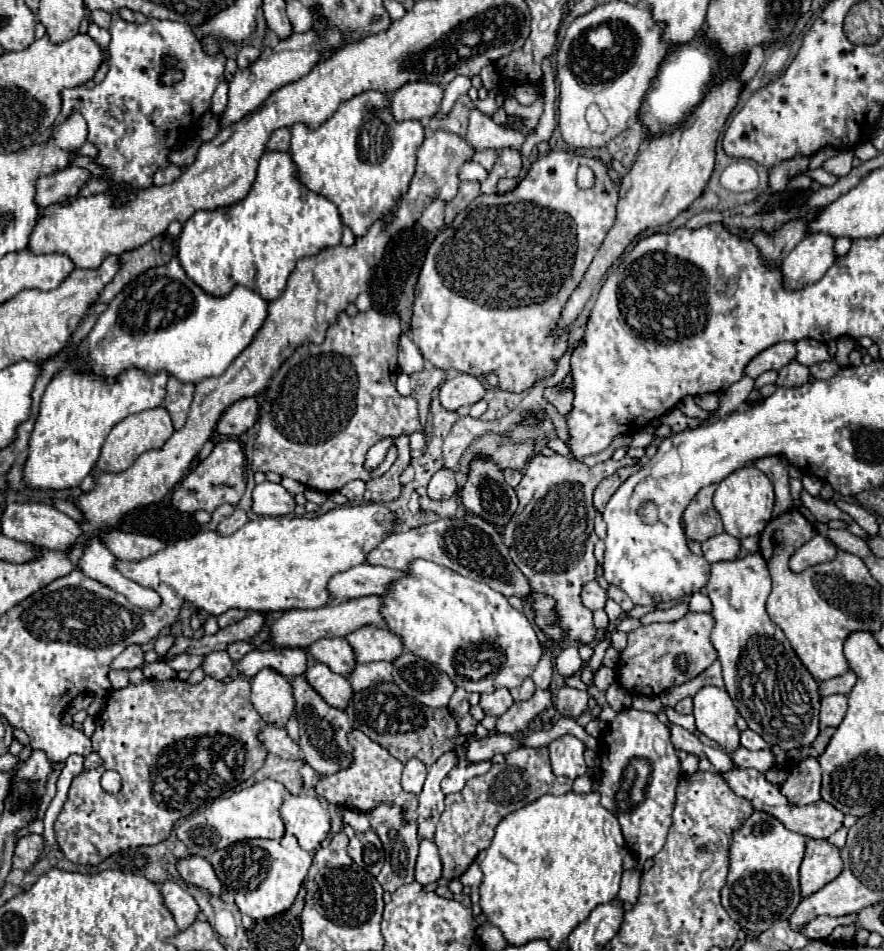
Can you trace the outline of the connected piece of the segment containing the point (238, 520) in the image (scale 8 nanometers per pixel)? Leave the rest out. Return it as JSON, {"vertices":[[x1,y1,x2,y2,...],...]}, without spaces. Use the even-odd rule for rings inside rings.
{"vertices":[[236,508,232,516,224,518,224,520,218,524,216,532,218,532,220,536,228,536,228,534,234,534,236,530,240,530,240,528,242,528,246,522,248,522,246,512,244,512,244,510,240,510,240,508]]}

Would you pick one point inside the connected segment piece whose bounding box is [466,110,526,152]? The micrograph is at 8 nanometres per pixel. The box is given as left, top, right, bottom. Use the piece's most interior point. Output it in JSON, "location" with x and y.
{"location":[483,133]}

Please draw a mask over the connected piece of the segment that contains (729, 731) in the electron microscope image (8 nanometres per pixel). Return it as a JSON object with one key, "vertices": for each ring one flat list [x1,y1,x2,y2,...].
{"vertices":[[704,686,694,696,694,718,698,732,714,740,718,748,732,754,740,746,740,732,736,728,738,710,724,688]]}

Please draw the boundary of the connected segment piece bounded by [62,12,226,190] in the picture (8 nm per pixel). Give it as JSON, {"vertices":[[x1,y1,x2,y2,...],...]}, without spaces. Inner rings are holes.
{"vertices":[[114,12,110,34,110,60,104,82,94,88,64,90,62,116,72,110,82,112,88,122,88,140,100,148,96,162,106,168,106,176,112,176,112,186,126,182,136,190,148,188,154,172,170,164,168,152,186,140,178,138,176,132,198,130,198,120,210,110,212,94,224,74,226,56,222,52,216,56,206,54,192,28,172,20,150,18,146,24,128,24],[164,54,174,56,184,72,182,82,176,86,160,84]]}

